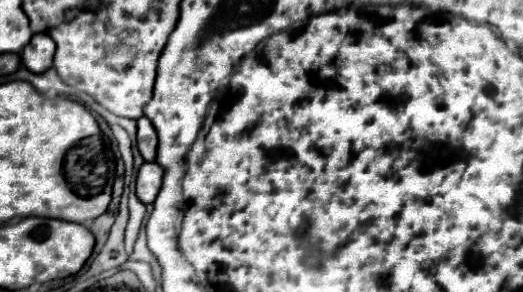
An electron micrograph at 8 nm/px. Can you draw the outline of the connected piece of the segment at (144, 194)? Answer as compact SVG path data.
M144 163L138 171L138 179L136 179L136 195L142 203L154 203L160 185L162 185L162 175L164 169L158 163Z

